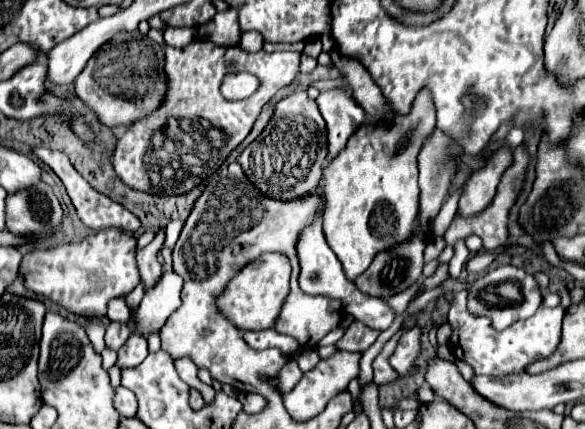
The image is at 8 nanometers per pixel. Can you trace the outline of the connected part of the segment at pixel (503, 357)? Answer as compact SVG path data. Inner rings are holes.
M455 293L455 301L449 309L449 323L453 327L453 333L449 337L449 349L455 357L465 361L473 367L475 375L509 375L509 373L521 373L525 367L537 359L549 357L559 341L561 341L561 319L565 315L565 309L559 307L541 307L533 317L513 323L511 327L497 331L489 327L487 317L473 315L467 309L467 293Z

